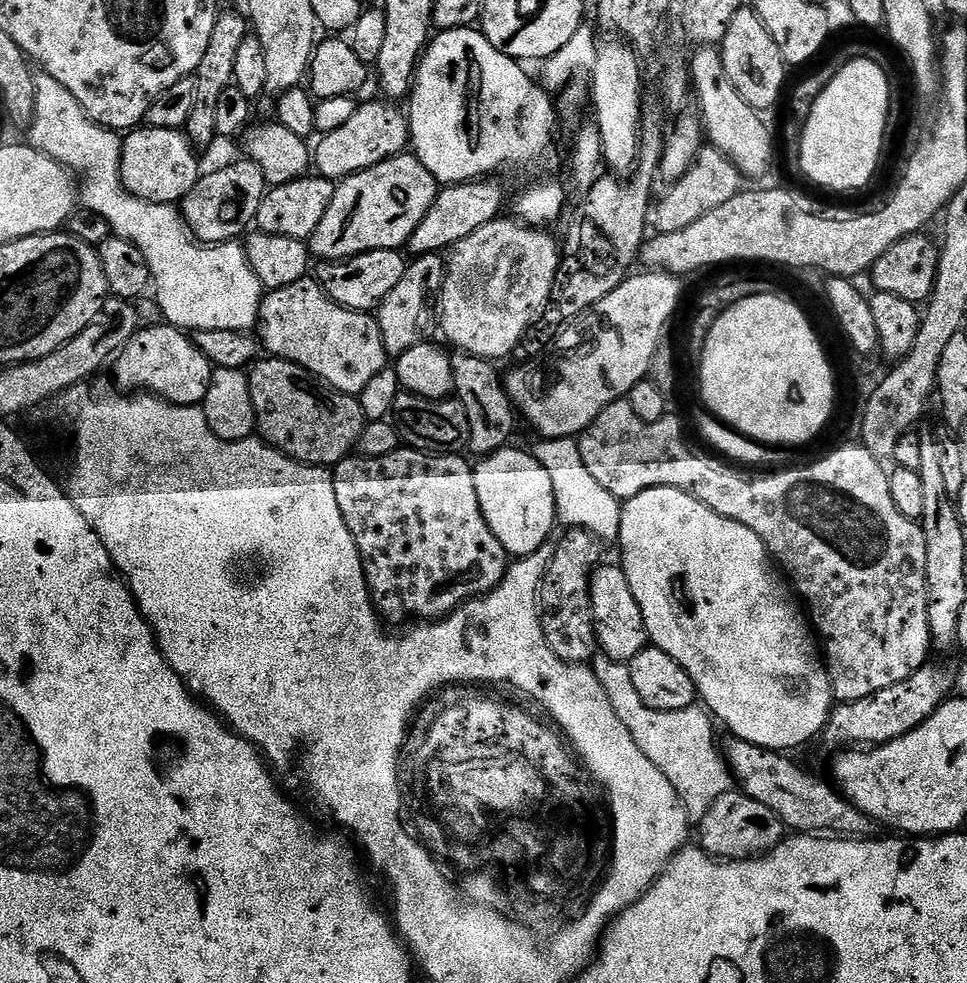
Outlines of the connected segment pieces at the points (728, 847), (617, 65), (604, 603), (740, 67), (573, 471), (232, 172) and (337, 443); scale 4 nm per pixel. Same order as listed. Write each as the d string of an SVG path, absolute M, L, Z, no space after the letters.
M739 790L719 796L706 810L706 818L699 820L698 828L698 847L721 862L751 860L754 856L765 855L777 848L786 836L784 824L774 810L762 806L762 802L754 802L754 798Z
M608 40L605 42L597 43L596 46L596 61L594 66L590 69L590 77L592 76L592 92L590 88L590 104L592 100L592 108L596 111L596 117L594 117L594 123L597 130L600 132L600 137L602 138L602 154L604 155L604 163L606 165L607 171L609 173L615 174L620 178L631 177L632 173L636 170L636 160L640 156L640 117L642 115L642 107L640 108L640 94L644 90L644 80L640 77L640 62L638 59L638 53L635 48L629 46L627 43L619 42L620 44L615 44L614 41Z
M608 562L601 563L600 567L593 571L588 582L588 597L592 603L592 619L596 621L598 648L603 655L610 660L627 662L649 647L650 641L642 610L634 598L634 590L630 590L630 582L623 567L616 565L615 568Z
M742 6L736 11L734 18L730 18L730 26L726 26L726 38L718 47L722 66L726 66L726 78L734 82L734 90L738 90L757 112L767 113L767 108L779 102L790 68L784 63L778 42L774 42L770 30L762 26L762 18L758 18L755 7Z
M567 436L549 440L540 438L535 442L536 448L531 449L531 454L546 470L546 474L550 474L559 523L568 528L586 530L601 542L619 541L622 526L621 501L616 500L610 490L603 488L590 474L590 470L586 470L586 462L582 462L579 439Z
M240 158L237 164L229 168L220 168L217 172L205 171L201 175L194 190L190 190L190 194L186 194L182 201L182 219L189 233L199 243L227 244L243 237L255 225L258 206L265 191L264 175L260 167L253 160Z
M257 359L248 381L256 407L256 432L268 447L313 466L335 466L357 451L366 423L357 397L336 392L289 360Z

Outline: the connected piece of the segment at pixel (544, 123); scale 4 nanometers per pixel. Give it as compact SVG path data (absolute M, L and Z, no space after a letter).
M472 26L445 28L431 37L416 68L406 115L411 151L434 174L437 185L475 182L491 177L491 172L499 168L532 164L547 154L556 132L556 108L552 105L553 97L533 77L532 81L524 68L521 61L499 52L483 32Z

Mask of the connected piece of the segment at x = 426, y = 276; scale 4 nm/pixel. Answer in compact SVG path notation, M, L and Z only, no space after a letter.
M433 254L430 256L415 257L409 263L406 274L402 274L402 282L386 294L386 298L380 303L375 313L378 326L382 330L382 342L386 346L389 357L397 358L404 351L410 350L412 346L422 340L420 334L420 323L428 312L428 303L433 303L434 297L439 293L444 278L446 260L443 255Z

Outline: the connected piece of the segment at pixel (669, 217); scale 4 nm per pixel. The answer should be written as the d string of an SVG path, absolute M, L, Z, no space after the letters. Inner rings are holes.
M701 147L696 155L696 161L682 174L680 180L671 185L672 188L655 205L650 216L651 227L659 234L674 234L678 230L686 230L686 226L694 226L698 218L706 218L710 210L718 210L730 198L734 198L742 190L742 177L738 166L726 154L714 147ZM657 207L657 208L656 208Z

